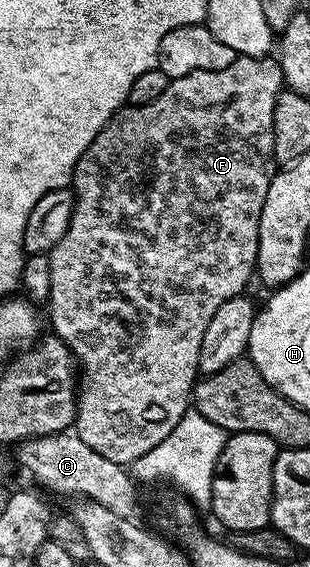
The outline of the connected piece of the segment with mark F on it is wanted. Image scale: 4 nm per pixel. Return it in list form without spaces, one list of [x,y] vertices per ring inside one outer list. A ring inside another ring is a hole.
[[[271,55],[265,57],[236,56],[235,61],[229,63],[229,67],[224,69],[193,71],[189,75],[170,78],[165,91],[161,91],[161,95],[157,95],[157,99],[153,99],[153,103],[145,103],[144,105],[128,104],[120,109],[118,113],[114,113],[109,119],[109,123],[105,123],[105,127],[101,127],[97,139],[93,139],[93,143],[89,143],[85,155],[81,155],[81,159],[75,164],[75,174],[71,176],[70,184],[70,188],[75,194],[75,206],[69,219],[69,227],[65,231],[65,235],[61,235],[61,243],[57,243],[57,247],[53,247],[47,257],[47,262],[49,263],[49,295],[45,305],[46,308],[51,308],[51,325],[55,328],[52,329],[54,336],[60,337],[66,343],[77,362],[79,372],[77,377],[77,396],[79,402],[75,412],[73,431],[79,436],[81,443],[86,443],[88,447],[93,447],[93,451],[97,451],[97,455],[105,455],[105,459],[113,459],[113,463],[129,467],[134,461],[141,459],[141,455],[145,455],[148,451],[153,451],[153,447],[157,447],[157,443],[161,443],[161,439],[165,439],[165,435],[169,435],[169,431],[173,431],[173,427],[177,427],[177,423],[181,423],[181,419],[188,416],[189,406],[193,401],[195,382],[200,376],[199,352],[201,351],[201,339],[205,339],[205,327],[209,327],[209,319],[213,319],[213,315],[217,311],[217,307],[221,307],[221,303],[240,296],[246,290],[243,288],[250,283],[251,277],[253,281],[253,274],[256,272],[257,247],[259,246],[261,211],[265,207],[265,195],[269,195],[271,178],[277,172],[277,162],[273,151],[273,107],[277,103],[277,95],[283,92],[284,88],[283,72],[278,60]]]

